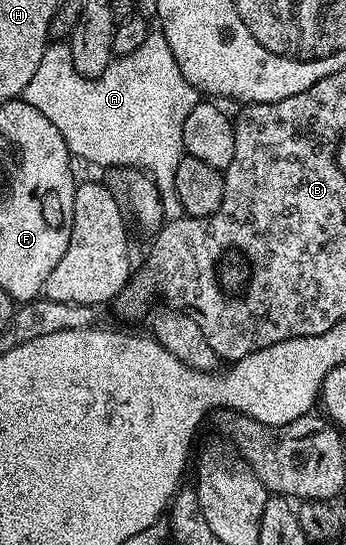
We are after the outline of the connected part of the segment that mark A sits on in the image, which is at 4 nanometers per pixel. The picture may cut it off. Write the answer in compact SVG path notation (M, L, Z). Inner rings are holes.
M149 31L146 42L142 42L142 46L134 50L134 54L113 59L105 72L94 80L88 80L78 74L78 70L74 70L67 43L49 43L42 54L42 62L38 62L34 76L25 86L22 98L30 106L34 106L38 114L54 122L58 134L62 134L62 142L66 142L69 153L77 161L85 160L86 163L97 164L100 168L128 164L124 166L147 174L156 183L165 221L184 219L184 207L174 186L174 174L178 174L178 162L186 155L182 142L182 126L186 126L190 110L194 110L198 103L198 90L182 74L174 58L174 50L170 50L170 42L166 42L163 32Z

